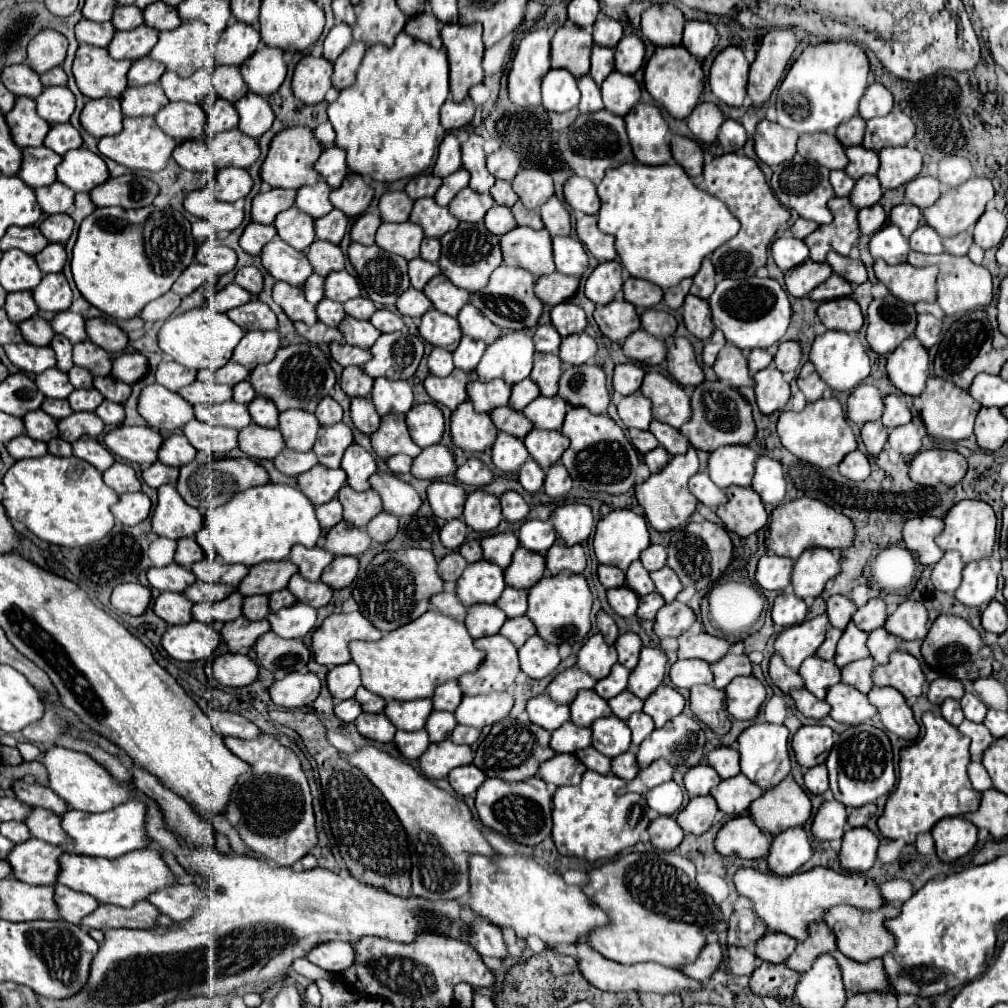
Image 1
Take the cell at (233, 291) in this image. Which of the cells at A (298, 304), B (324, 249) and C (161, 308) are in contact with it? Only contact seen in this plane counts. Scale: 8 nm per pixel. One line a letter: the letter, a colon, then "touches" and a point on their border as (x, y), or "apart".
A: apart
B: apart
C: apart

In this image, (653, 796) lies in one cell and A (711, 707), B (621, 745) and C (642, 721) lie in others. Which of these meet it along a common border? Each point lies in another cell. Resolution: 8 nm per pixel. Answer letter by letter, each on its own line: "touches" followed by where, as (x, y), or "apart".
A: apart
B: apart
C: apart

